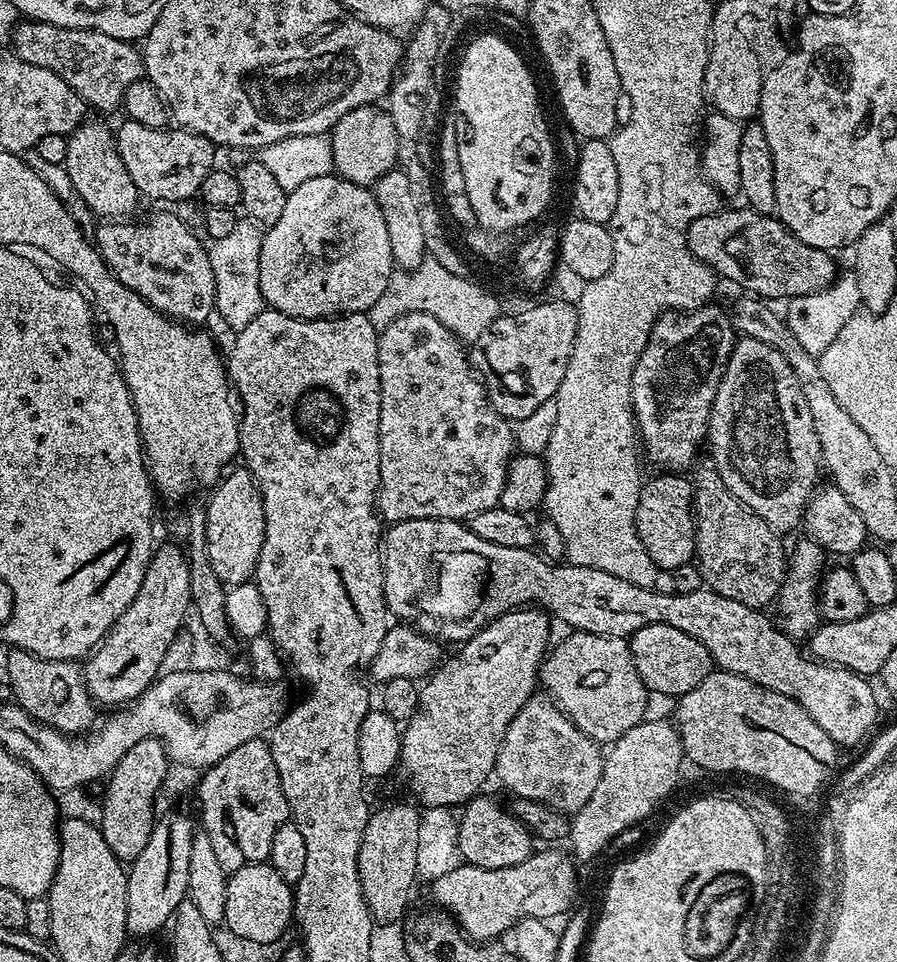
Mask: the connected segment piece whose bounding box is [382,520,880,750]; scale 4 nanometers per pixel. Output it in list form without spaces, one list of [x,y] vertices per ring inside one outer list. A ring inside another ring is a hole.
[[[403,520],[392,524],[389,529],[382,536],[384,601],[388,604],[389,613],[400,622],[409,619],[408,608],[413,608],[420,615],[414,620],[415,627],[425,636],[441,641],[463,642],[485,628],[491,620],[525,606],[539,606],[555,619],[557,616],[562,623],[569,624],[569,629],[599,636],[631,638],[638,630],[642,630],[642,626],[674,626],[674,630],[682,630],[682,634],[698,638],[698,642],[710,650],[712,663],[717,669],[732,672],[735,676],[746,678],[798,702],[798,706],[802,706],[802,710],[806,710],[806,714],[810,714],[810,718],[814,718],[814,722],[822,726],[822,730],[826,730],[828,737],[841,749],[852,748],[860,743],[863,745],[877,727],[880,704],[876,701],[875,690],[868,685],[871,683],[865,677],[843,668],[841,664],[823,663],[806,652],[804,656],[799,648],[801,645],[781,632],[771,615],[764,616],[768,614],[761,609],[734,602],[734,598],[726,598],[707,586],[694,590],[694,594],[678,594],[671,590],[656,592],[655,587],[634,586],[634,582],[614,578],[614,574],[606,574],[606,570],[598,570],[594,566],[567,562],[552,565],[532,548],[494,546],[494,542],[478,538],[478,534],[474,534],[467,523],[459,520]]]

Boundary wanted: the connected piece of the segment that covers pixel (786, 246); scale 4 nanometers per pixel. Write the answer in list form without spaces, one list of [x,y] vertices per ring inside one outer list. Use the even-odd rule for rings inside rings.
[[[747,206],[698,218],[688,227],[688,249],[701,262],[740,288],[768,302],[814,294],[830,286],[838,275],[836,260],[827,248],[806,246],[775,215],[763,216]]]

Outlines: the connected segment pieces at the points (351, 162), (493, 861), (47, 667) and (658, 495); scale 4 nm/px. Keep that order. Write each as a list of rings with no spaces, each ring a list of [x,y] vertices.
[[[376,104],[358,106],[350,114],[342,114],[330,133],[332,142],[332,167],[335,175],[355,184],[375,185],[382,174],[397,167],[402,141],[391,115]]]
[[[477,794],[473,796],[467,804],[463,805],[462,811],[459,813],[457,844],[460,847],[461,861],[466,864],[477,864],[479,868],[509,868],[510,866],[518,866],[518,862],[526,862],[526,858],[532,855],[534,851],[532,833],[529,832],[523,820],[513,816],[505,805],[503,808],[494,797],[484,795]]]
[[[12,648],[9,653],[8,684],[12,687],[11,699],[22,710],[26,710],[26,714],[69,734],[83,734],[93,727],[98,708],[88,695],[82,668],[77,661],[39,660],[37,656],[21,648]]]
[[[660,474],[653,480],[643,481],[638,510],[636,511],[636,533],[650,558],[655,562],[657,569],[671,570],[683,564],[693,563],[696,554],[696,522],[694,519],[694,488],[689,477],[684,474]]]

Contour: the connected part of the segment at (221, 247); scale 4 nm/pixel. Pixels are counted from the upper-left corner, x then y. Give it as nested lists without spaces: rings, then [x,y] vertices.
[[[240,218],[229,236],[211,241],[208,248],[210,270],[214,270],[215,315],[221,316],[232,330],[250,326],[250,322],[254,322],[254,318],[258,318],[258,314],[266,307],[258,282],[258,262],[263,241],[261,225],[255,220]]]

